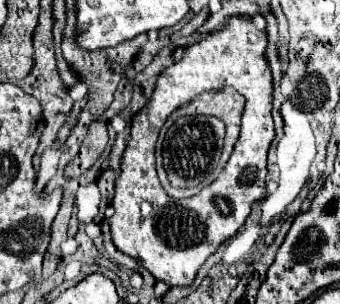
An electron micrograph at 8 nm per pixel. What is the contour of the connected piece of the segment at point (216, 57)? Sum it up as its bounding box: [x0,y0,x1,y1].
[109,16,275,286]

